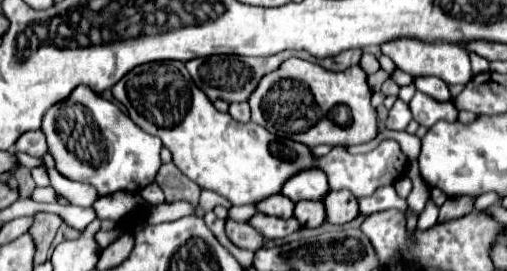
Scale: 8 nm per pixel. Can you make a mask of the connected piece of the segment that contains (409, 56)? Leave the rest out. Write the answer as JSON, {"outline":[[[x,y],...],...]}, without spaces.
{"outline":[[[401,37],[401,39],[393,39],[393,41],[387,41],[381,45],[381,53],[391,57],[393,63],[409,73],[411,77],[421,77],[421,75],[435,75],[439,79],[443,79],[445,83],[449,85],[455,85],[455,83],[467,83],[471,81],[473,73],[471,73],[471,65],[469,65],[469,53],[463,51],[463,47],[459,45],[447,45],[443,41],[433,41],[433,43],[427,43],[427,41],[417,41],[417,39],[411,39],[411,37]]]}

